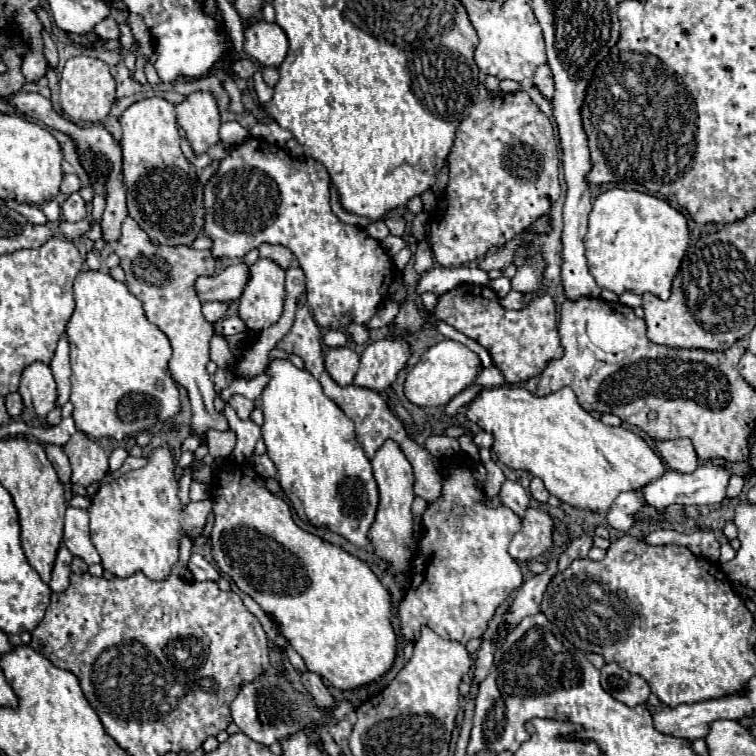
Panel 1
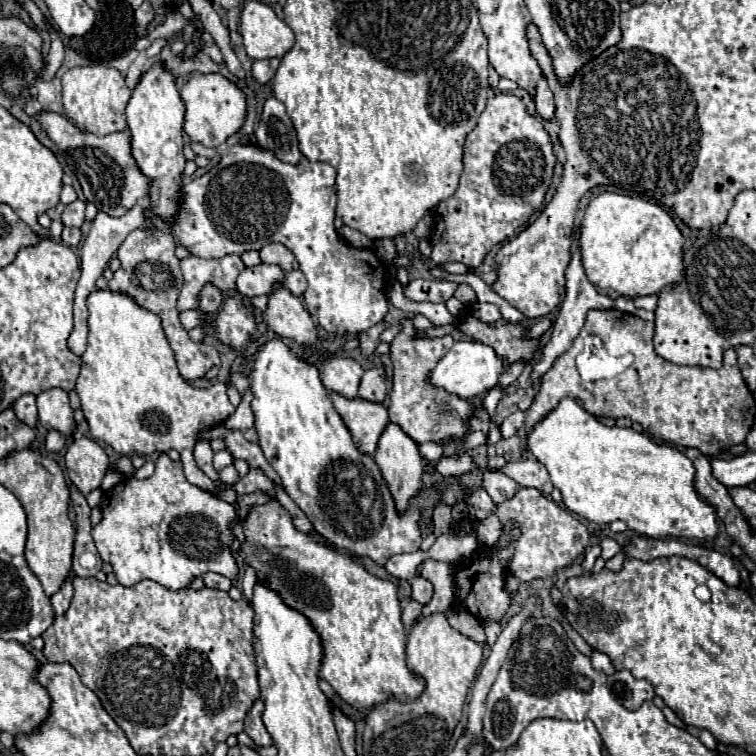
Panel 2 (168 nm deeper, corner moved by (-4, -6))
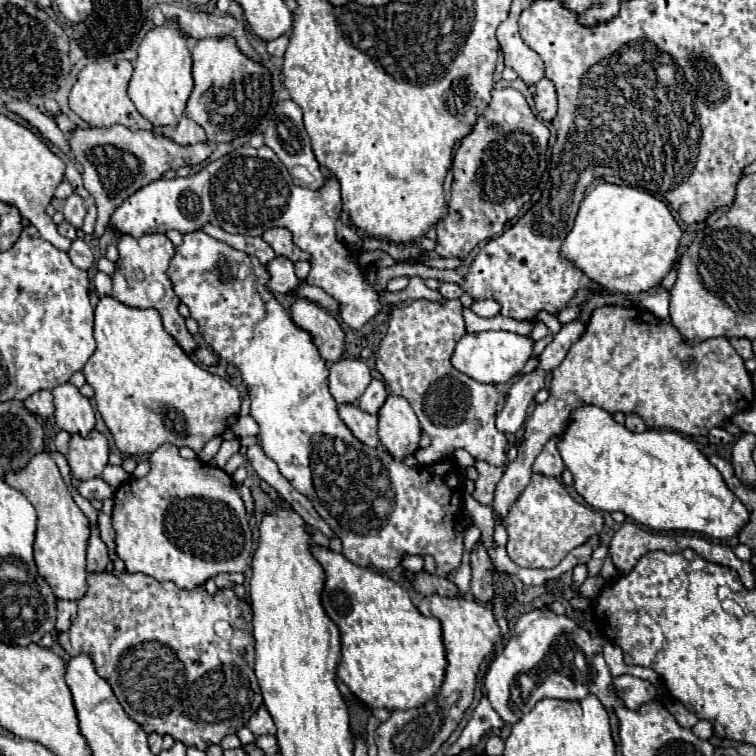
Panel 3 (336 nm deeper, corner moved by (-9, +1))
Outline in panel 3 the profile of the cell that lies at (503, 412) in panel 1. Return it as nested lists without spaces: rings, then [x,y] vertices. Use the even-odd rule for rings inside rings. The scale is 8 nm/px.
[[[582,404],[570,412],[558,452],[574,476],[574,490],[594,510],[624,512],[652,530],[688,530],[720,540],[732,538],[748,522],[748,510],[726,488],[720,472],[678,432],[634,434],[606,410]]]

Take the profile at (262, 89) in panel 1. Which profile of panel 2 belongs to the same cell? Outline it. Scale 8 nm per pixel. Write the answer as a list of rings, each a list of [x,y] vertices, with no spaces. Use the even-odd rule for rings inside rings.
[[[269,97],[265,101],[255,137],[261,149],[271,151],[283,163],[293,163],[293,165],[299,163],[301,151],[299,151],[297,131],[289,115],[285,113],[285,105],[281,105],[281,101],[277,101],[275,97]]]

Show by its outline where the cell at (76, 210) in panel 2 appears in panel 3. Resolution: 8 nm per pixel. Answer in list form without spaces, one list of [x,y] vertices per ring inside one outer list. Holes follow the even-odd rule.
[[[72,194],[70,198],[66,198],[66,204],[64,204],[64,218],[74,224],[76,228],[82,226],[84,222],[84,216],[86,216],[86,208],[84,208],[84,200],[78,196],[78,194]]]

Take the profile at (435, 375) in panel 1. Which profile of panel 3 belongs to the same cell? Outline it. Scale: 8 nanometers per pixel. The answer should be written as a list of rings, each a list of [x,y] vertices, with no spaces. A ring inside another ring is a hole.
[[[502,330],[464,334],[458,340],[450,362],[458,372],[482,384],[506,384],[506,382],[512,382],[518,376],[518,372],[524,368],[524,364],[530,360],[532,346],[534,342],[528,336],[518,336],[512,332],[502,332]]]

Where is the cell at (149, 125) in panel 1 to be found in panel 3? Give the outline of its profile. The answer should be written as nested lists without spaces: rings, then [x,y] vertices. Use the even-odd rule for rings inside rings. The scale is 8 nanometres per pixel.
[[[166,22],[162,28],[152,28],[146,38],[142,40],[140,48],[138,48],[138,58],[134,60],[134,74],[128,86],[128,94],[130,100],[134,102],[136,110],[152,122],[152,126],[160,128],[160,126],[176,126],[180,122],[180,118],[184,116],[186,110],[186,102],[190,98],[192,92],[192,58],[186,46],[186,36],[178,30],[178,26],[174,22]]]

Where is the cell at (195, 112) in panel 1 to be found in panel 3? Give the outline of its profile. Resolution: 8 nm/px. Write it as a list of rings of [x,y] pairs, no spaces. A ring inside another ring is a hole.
[[[204,38],[194,42],[190,50],[194,90],[186,104],[186,116],[198,122],[204,128],[208,142],[214,144],[232,142],[238,136],[254,132],[272,98],[268,70],[246,58],[232,38]]]

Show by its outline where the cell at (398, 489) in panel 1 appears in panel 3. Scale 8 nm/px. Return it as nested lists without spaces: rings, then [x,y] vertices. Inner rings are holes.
[[[388,396],[378,412],[378,438],[382,446],[396,460],[406,460],[406,456],[418,450],[420,424],[406,398]]]

